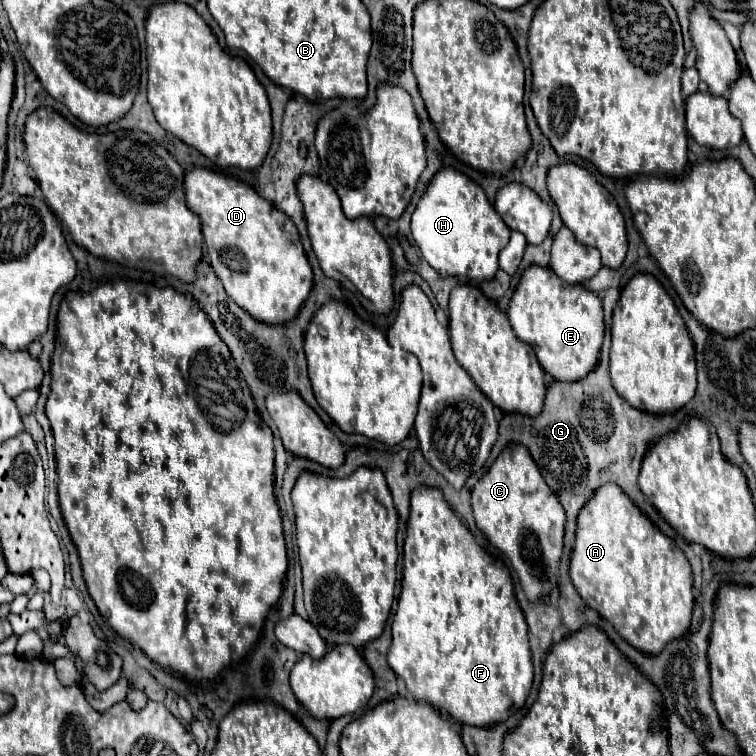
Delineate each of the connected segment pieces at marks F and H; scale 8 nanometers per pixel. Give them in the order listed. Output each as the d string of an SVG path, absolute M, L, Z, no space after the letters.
M420 484L410 494L410 516L408 516L408 528L406 528L406 540L404 540L404 578L402 578L402 594L398 600L398 610L392 624L392 646L388 652L388 664L406 682L408 692L420 700L428 702L434 708L444 708L452 718L456 718L462 724L494 724L494 720L502 720L502 716L510 716L510 712L522 708L526 702L530 688L532 688L532 660L530 660L530 646L528 646L528 626L522 614L522 608L514 594L514 584L510 570L492 554L482 548L470 528L456 516L456 512L446 502L442 490L430 488Z
M442 168L428 182L414 214L412 234L426 262L442 276L462 276L474 282L492 280L498 270L498 254L510 240L510 228L494 212L484 190L464 174Z

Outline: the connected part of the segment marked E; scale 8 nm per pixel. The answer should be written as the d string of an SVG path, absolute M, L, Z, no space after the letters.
M530 266L510 298L508 320L516 336L530 344L542 368L560 382L576 382L594 370L604 338L604 316L598 294L582 284L566 284L552 268Z

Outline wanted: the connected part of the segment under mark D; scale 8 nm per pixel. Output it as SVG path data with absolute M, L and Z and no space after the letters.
M192 168L190 172L186 172L184 192L188 208L202 220L202 236L210 258L210 266L224 284L226 294L234 302L238 302L240 308L250 312L256 320L262 320L266 324L290 322L298 314L298 308L304 304L312 288L312 268L304 254L296 224L272 202L264 200L246 182L222 176L218 172L210 172L206 168Z

